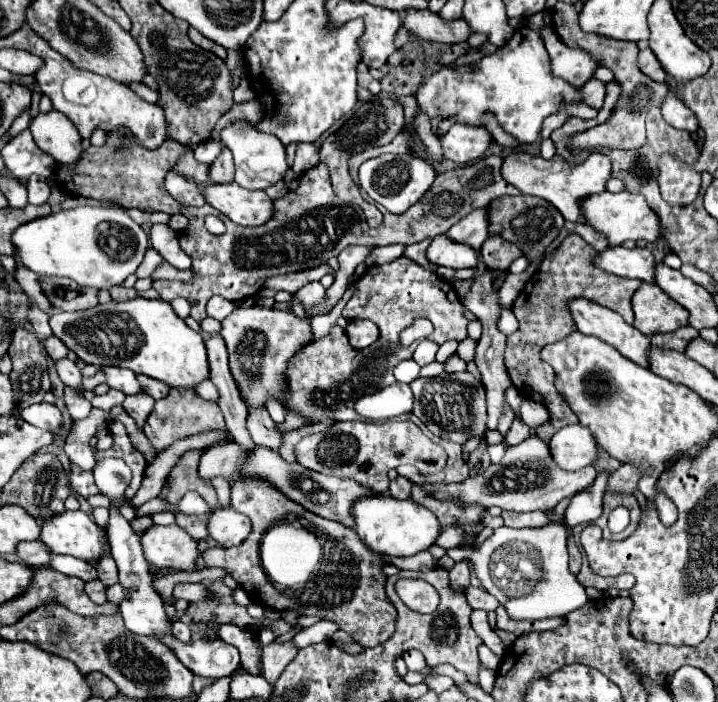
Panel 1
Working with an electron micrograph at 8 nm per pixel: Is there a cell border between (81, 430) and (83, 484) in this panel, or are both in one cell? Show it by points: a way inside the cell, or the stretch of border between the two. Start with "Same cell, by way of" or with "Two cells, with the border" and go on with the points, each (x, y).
Two cells, with the border (71, 462), (78, 465), (78, 467), (80, 467), (82, 471), (90, 471), (93, 469)

